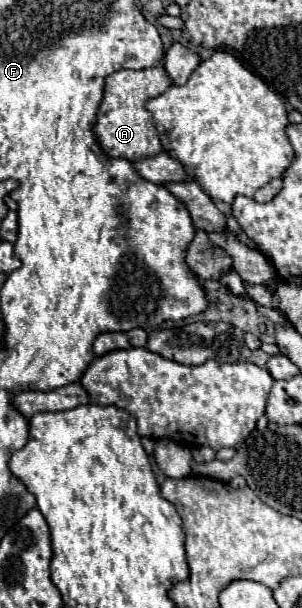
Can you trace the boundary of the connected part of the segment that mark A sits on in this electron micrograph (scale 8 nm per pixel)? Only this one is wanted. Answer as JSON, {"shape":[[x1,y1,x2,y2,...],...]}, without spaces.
{"shape":[[161,65,151,69,141,69,141,71,121,69,105,79,105,95,97,113,95,135,101,149,109,157,141,161,145,157,153,157,165,151,165,145,159,139,159,131,155,127,153,115,145,109,145,103,151,97,165,93,169,87,171,87,171,79]]}

